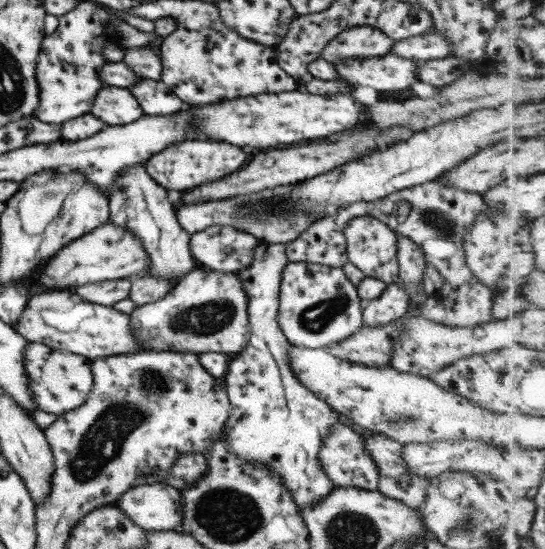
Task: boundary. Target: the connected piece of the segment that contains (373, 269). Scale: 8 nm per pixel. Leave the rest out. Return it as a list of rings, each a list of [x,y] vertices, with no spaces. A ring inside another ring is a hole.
[[[360,216],[351,219],[344,227],[342,237],[346,240],[346,253],[350,263],[372,277],[390,284],[400,284],[399,263],[397,260],[398,235],[385,223],[372,216]]]

